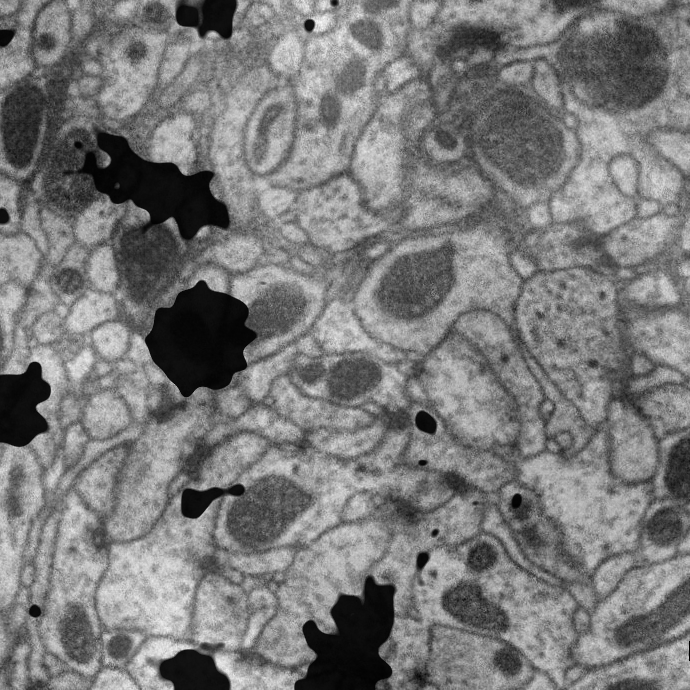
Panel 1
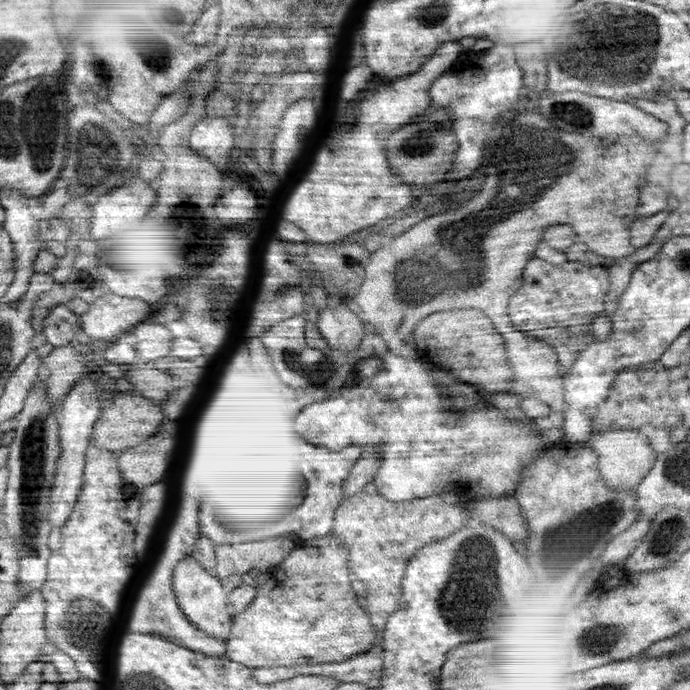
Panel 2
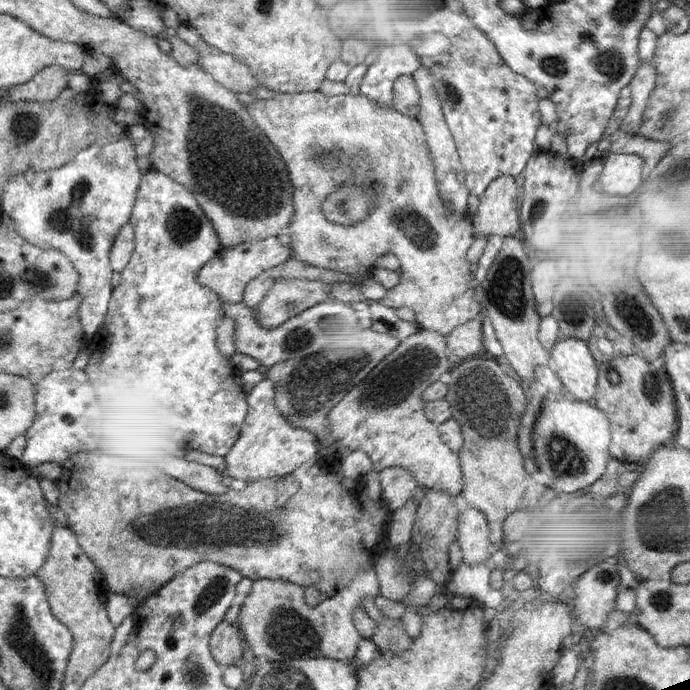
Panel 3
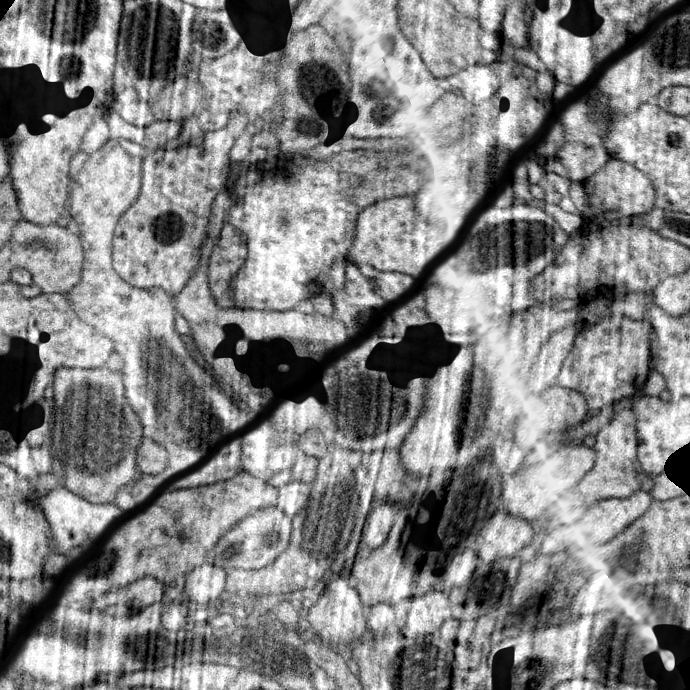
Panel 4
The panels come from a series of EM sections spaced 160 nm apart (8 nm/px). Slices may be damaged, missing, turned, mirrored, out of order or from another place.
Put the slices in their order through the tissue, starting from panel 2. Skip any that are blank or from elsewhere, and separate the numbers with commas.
2, 1, 4, 3

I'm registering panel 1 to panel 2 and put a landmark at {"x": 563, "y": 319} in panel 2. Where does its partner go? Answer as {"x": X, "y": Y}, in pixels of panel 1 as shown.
{"x": 558, "y": 325}

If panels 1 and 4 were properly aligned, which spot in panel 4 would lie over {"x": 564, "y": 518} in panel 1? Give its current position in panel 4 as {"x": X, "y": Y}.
{"x": 294, "y": 102}

